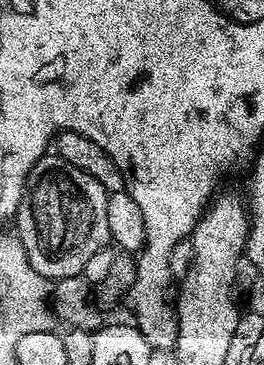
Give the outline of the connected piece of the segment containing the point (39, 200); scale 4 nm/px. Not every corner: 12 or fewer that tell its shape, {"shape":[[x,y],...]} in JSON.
{"shape":[[57,154],[32,166],[16,240],[51,282],[111,243],[107,195]]}

